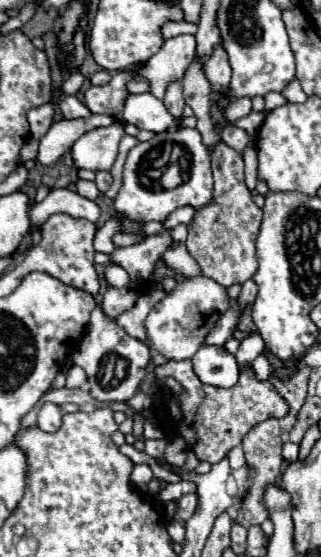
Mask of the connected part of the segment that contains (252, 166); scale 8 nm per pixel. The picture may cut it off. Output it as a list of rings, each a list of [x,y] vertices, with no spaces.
[[[248,146],[244,150],[244,164],[246,164],[246,186],[254,190],[256,186],[256,176],[258,176],[258,158],[256,158],[256,148]]]

